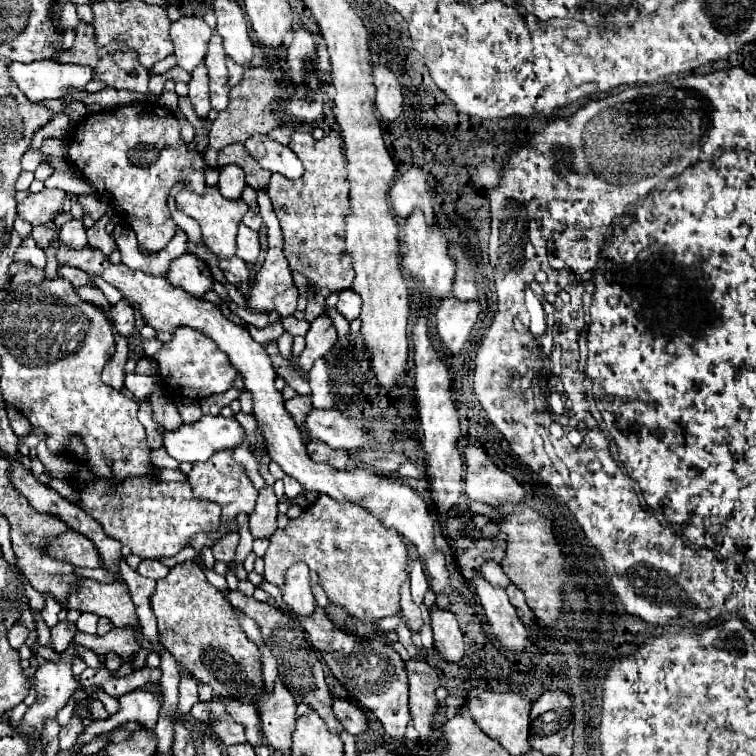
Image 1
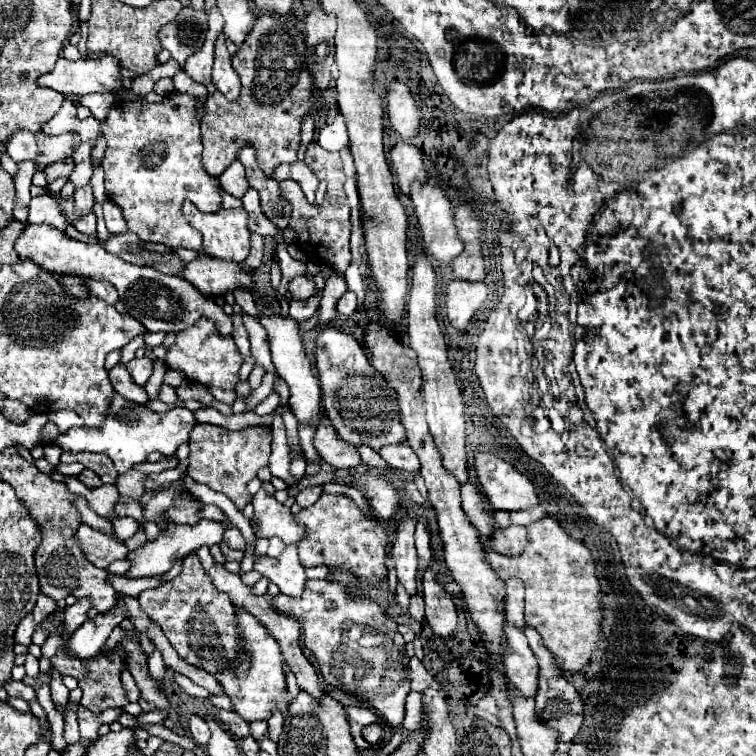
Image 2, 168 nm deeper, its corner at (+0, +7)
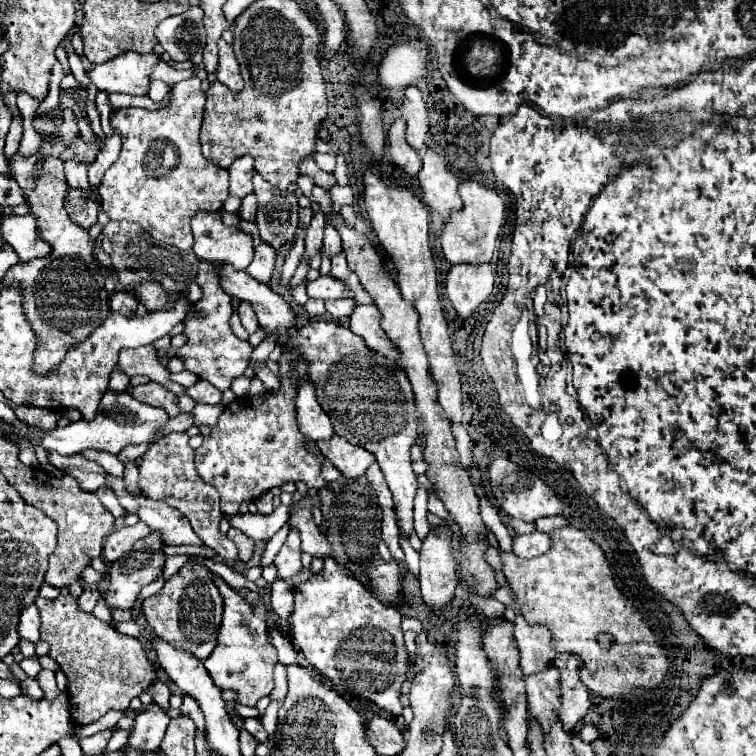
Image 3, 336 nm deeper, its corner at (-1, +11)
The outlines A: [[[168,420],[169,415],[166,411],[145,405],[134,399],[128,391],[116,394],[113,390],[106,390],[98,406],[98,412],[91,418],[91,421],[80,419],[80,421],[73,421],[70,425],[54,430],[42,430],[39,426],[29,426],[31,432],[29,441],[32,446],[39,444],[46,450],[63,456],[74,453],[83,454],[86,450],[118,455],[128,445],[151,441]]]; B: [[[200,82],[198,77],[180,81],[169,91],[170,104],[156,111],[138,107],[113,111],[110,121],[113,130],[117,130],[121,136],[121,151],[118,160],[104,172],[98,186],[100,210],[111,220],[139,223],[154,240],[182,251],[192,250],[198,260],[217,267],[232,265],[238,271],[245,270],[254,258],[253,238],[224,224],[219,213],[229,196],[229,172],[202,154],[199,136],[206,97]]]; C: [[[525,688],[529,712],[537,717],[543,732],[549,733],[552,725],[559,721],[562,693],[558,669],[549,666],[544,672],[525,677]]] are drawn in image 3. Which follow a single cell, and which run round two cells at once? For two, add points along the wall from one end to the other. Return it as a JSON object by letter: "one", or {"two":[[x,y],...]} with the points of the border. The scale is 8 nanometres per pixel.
{"A":"one","B":{"two":[[218,211],[198,211],[190,220],[193,236],[191,249]]},"C":"one"}

